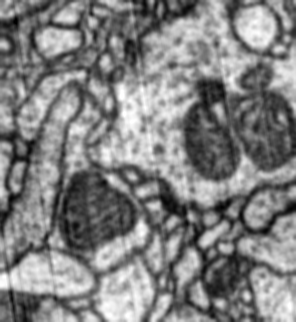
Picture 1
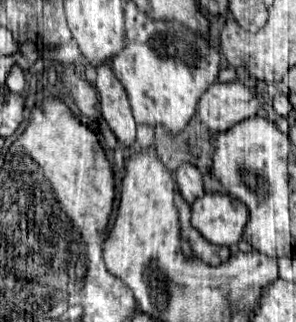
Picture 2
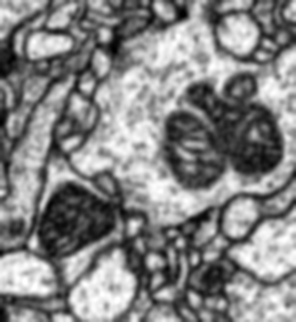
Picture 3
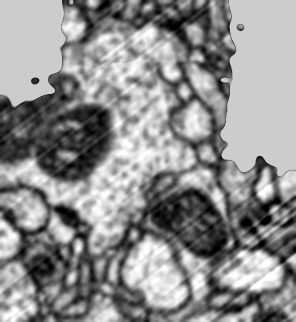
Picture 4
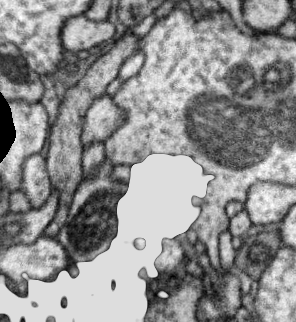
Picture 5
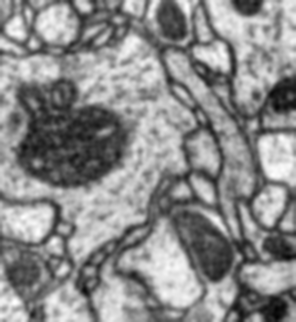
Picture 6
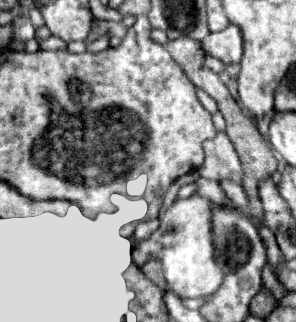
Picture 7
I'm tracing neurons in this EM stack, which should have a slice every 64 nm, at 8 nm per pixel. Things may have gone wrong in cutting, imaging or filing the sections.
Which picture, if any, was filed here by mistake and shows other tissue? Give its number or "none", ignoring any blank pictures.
2

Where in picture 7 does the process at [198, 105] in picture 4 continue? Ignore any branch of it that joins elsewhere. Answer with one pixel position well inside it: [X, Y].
[221, 163]

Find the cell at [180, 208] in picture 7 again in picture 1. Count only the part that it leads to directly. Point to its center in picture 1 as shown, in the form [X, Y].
[125, 296]

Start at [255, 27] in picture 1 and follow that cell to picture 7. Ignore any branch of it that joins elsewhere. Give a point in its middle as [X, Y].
[66, 19]

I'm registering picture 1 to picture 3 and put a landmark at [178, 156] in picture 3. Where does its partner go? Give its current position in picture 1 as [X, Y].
[194, 150]

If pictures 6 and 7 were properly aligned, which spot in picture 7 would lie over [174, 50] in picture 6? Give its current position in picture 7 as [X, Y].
[186, 43]

